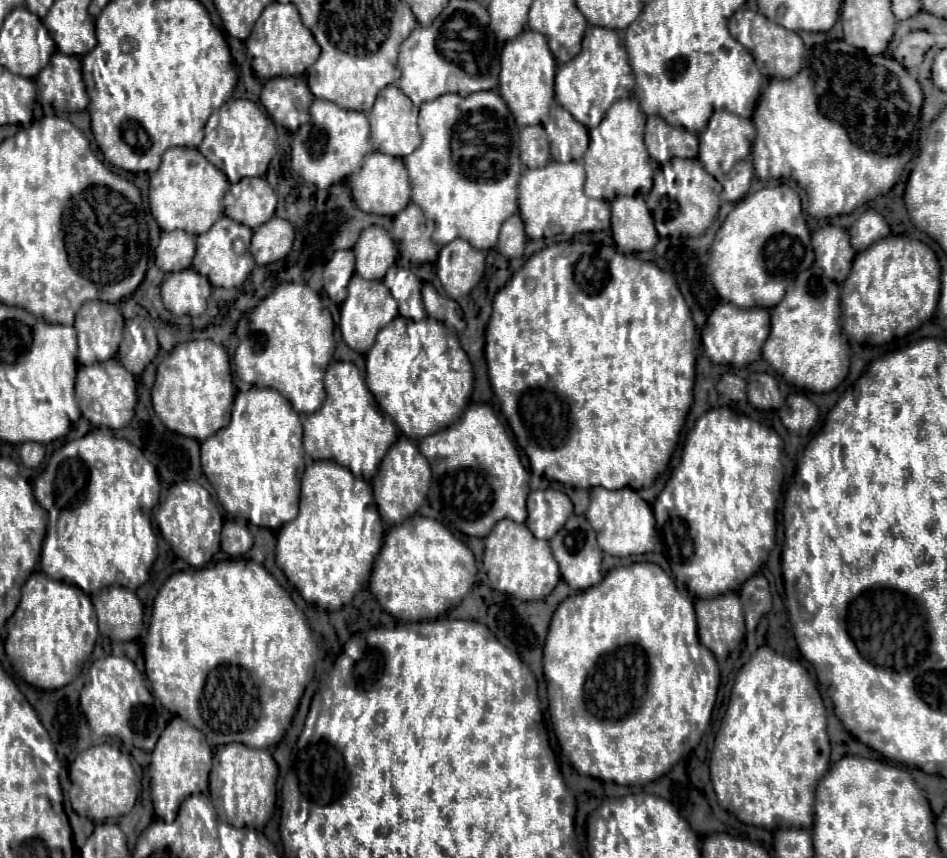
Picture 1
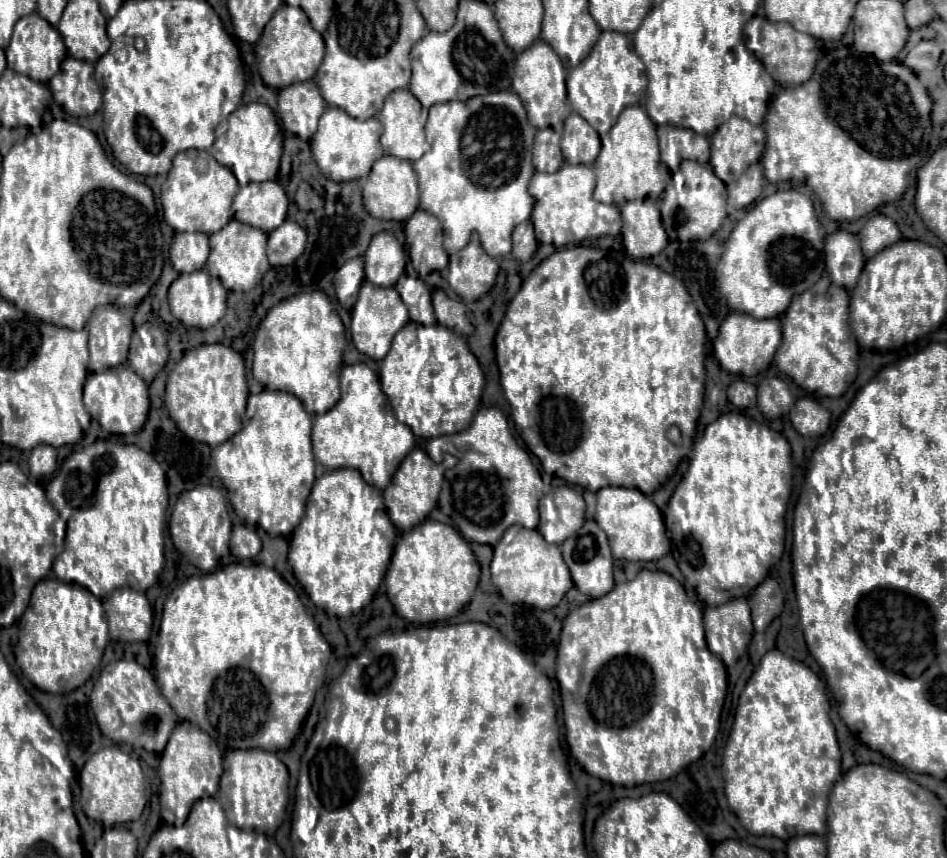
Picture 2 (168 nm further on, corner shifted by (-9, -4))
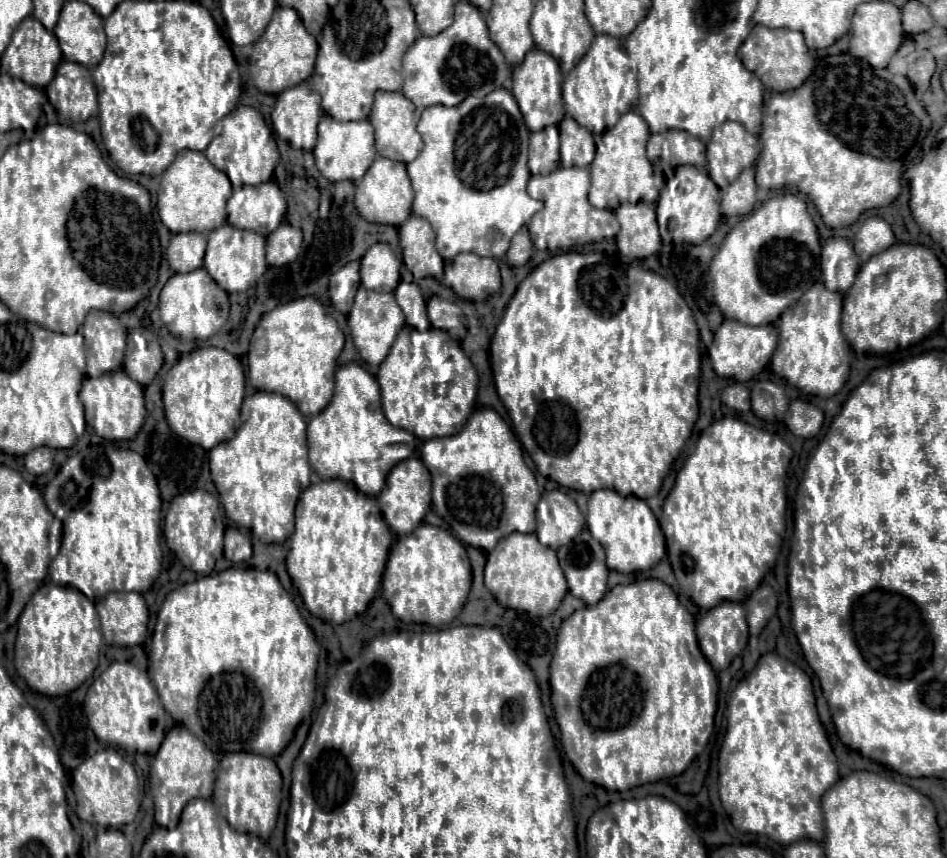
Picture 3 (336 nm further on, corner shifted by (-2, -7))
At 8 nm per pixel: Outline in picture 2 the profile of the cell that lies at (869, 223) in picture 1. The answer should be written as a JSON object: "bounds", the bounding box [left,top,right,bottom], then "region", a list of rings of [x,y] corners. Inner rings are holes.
{"bounds":[858,214,900,258],"region":[[[876,214],[858,232],[858,238],[860,238],[860,244],[862,244],[864,256],[872,258],[874,254],[884,250],[886,246],[898,242],[900,240],[900,230],[894,224],[894,220],[890,220],[888,216]]]}

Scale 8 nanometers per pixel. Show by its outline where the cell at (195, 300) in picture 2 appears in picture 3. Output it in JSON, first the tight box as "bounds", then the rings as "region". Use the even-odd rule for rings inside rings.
{"bounds":[159,267,229,339],"region":[[[201,267],[191,273],[175,273],[161,291],[159,313],[167,329],[181,339],[209,339],[215,335],[229,315],[229,297],[227,293],[209,277]]]}

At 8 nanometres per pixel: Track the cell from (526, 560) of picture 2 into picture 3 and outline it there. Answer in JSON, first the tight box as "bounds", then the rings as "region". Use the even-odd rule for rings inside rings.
{"bounds":[485,533,567,617],"region":[[[511,533],[499,541],[499,545],[487,557],[485,587],[495,595],[499,605],[527,611],[537,617],[551,615],[567,593],[565,575],[561,573],[555,551],[541,545],[535,533]]]}

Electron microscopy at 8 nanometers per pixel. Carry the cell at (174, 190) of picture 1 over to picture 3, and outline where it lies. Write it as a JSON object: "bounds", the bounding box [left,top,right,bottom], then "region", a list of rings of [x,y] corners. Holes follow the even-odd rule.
{"bounds":[157,151,231,233],"region":[[[181,151],[173,165],[163,173],[161,187],[157,193],[157,211],[163,221],[163,225],[171,233],[209,233],[227,221],[225,203],[231,197],[231,185],[229,177],[215,169],[205,153],[201,151]]]}

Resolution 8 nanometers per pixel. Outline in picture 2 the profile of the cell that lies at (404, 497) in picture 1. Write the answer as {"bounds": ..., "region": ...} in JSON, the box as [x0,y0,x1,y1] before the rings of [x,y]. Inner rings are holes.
{"bounds":[384,450,444,530],"region":[[[412,450],[408,458],[404,458],[404,462],[400,464],[400,470],[396,470],[392,482],[384,488],[384,502],[394,526],[400,530],[410,530],[412,526],[420,524],[436,508],[442,480],[444,466],[432,462],[424,450]]]}

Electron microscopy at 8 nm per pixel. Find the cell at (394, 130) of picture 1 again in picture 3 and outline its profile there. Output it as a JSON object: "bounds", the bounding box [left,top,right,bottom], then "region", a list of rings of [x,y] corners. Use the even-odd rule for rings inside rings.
{"bounds":[369,91,423,163],"region":[[[377,91],[375,93],[375,103],[369,115],[371,125],[375,127],[375,141],[377,141],[377,153],[381,157],[401,161],[401,163],[411,163],[419,151],[423,149],[421,135],[417,133],[417,109],[415,105],[403,95],[403,93],[389,93],[389,91]]]}

